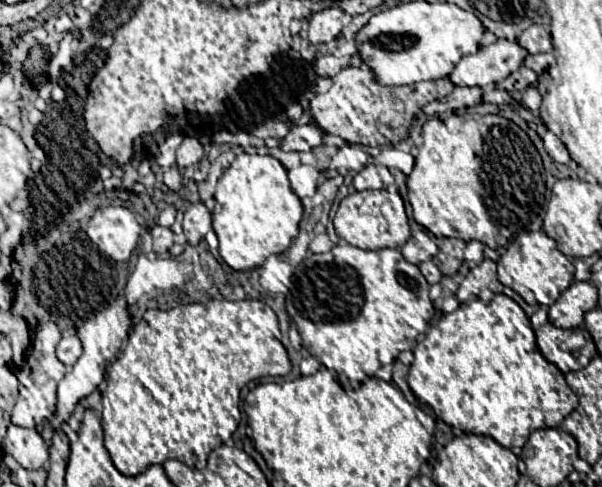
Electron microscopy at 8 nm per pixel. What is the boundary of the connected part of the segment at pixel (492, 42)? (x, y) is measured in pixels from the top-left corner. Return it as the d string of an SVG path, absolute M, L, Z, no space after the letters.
M486 32L481 39L478 53L462 57L454 67L450 81L454 85L478 85L486 87L498 81L504 81L508 75L520 69L522 61L528 57L526 49L518 43L506 39L495 39Z

